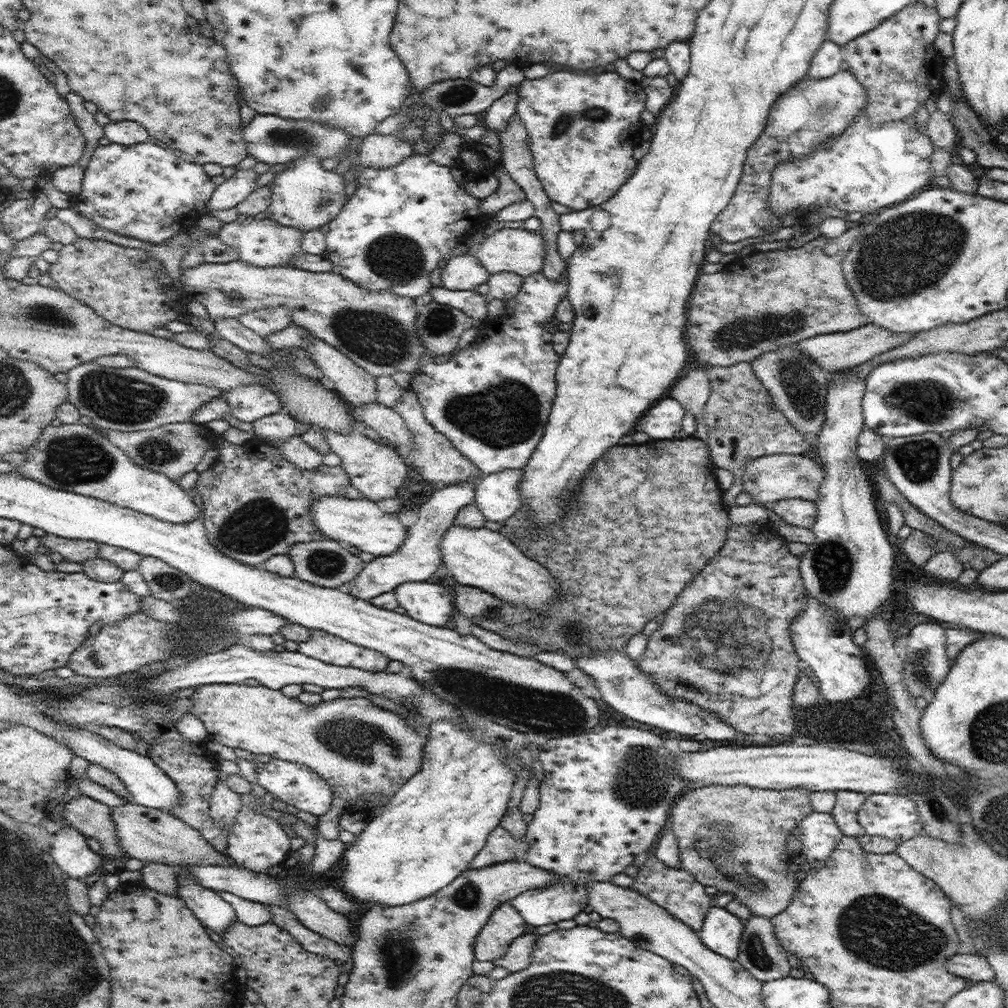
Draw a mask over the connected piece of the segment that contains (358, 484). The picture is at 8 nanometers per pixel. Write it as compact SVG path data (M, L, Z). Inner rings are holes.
M361 426L351 428L349 434L339 434L339 432L331 432L331 430L321 430L325 434L325 440L329 444L329 452L335 454L339 458L341 470L345 470L345 476L349 478L351 486L357 488L367 500L379 502L383 498L393 498L397 494L397 488L401 488L403 480L407 478L407 464L403 462L403 458L395 452L395 448L391 448L389 444L383 442L373 442L369 440Z

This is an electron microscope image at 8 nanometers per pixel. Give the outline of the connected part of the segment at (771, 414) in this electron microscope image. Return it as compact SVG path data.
M737 362L731 366L707 366L705 374L709 378L711 392L703 406L701 418L707 428L711 462L717 466L717 470L725 468L735 476L731 488L723 492L723 504L725 508L731 508L737 506L735 498L743 492L741 472L749 460L771 454L803 456L813 448L813 444L807 438L803 438L803 434L797 428L791 426L783 412L777 410L771 396L767 394L767 388L755 376L751 364Z

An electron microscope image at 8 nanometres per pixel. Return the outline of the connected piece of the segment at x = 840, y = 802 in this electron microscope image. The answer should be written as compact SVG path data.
M833 792L835 794L835 806L831 810L831 816L837 824L837 828L843 832L843 836L865 836L863 828L857 822L857 812L863 806L867 794L855 794L855 792Z

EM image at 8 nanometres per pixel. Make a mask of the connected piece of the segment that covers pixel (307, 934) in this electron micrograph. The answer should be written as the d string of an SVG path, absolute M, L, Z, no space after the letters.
M271 904L271 906L267 906L267 908L271 910L271 922L277 924L279 928L283 928L287 934L291 934L291 936L301 944L303 950L313 952L313 954L319 954L319 956L323 956L323 958L331 958L333 962L335 962L335 960L341 960L343 964L351 958L351 952L353 952L351 944L341 946L341 944L335 944L335 942L331 942L329 938L321 936L321 934L315 934L315 932L307 930L307 928L295 918L295 914L293 914L289 908L281 908L281 906L275 906L275 904Z

